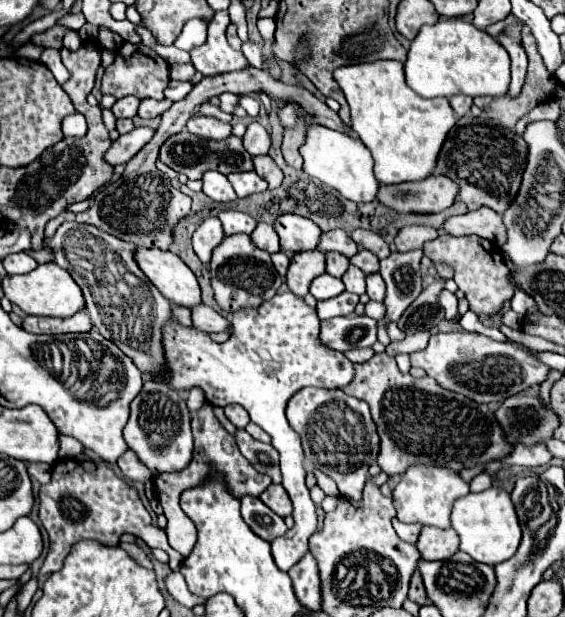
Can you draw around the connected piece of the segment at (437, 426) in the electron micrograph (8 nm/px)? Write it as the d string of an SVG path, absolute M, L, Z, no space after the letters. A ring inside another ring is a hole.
M374 354L368 362L364 364L354 364L354 380L344 386L342 390L354 398L362 398L372 412L374 424L378 428L380 436L380 454L378 454L378 466L388 474L404 474L408 466L414 464L438 464L444 462L444 468L450 468L454 472L462 468L472 468L478 464L486 464L490 460L500 460L504 458L512 448L504 440L504 432L500 430L498 422L494 420L492 410L486 404L476 404L474 400L444 390L438 386L432 378L412 378L410 374L400 374L396 362L392 356L384 354Z

